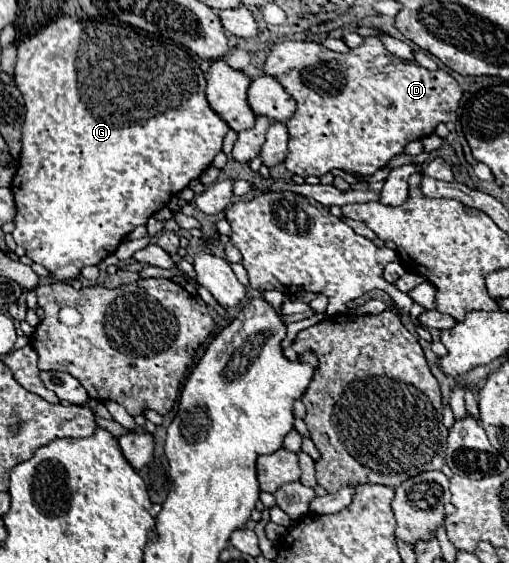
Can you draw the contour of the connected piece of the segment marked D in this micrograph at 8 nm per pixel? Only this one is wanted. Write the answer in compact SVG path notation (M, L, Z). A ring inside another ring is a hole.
M365 37L363 45L347 53L335 53L313 41L279 41L267 55L265 73L273 75L297 101L297 111L287 121L291 141L285 159L287 171L307 177L321 177L333 169L373 175L383 169L391 157L401 155L413 139L429 137L439 123L457 119L463 89L443 69L429 71L415 61L405 61L389 53L379 37Z

